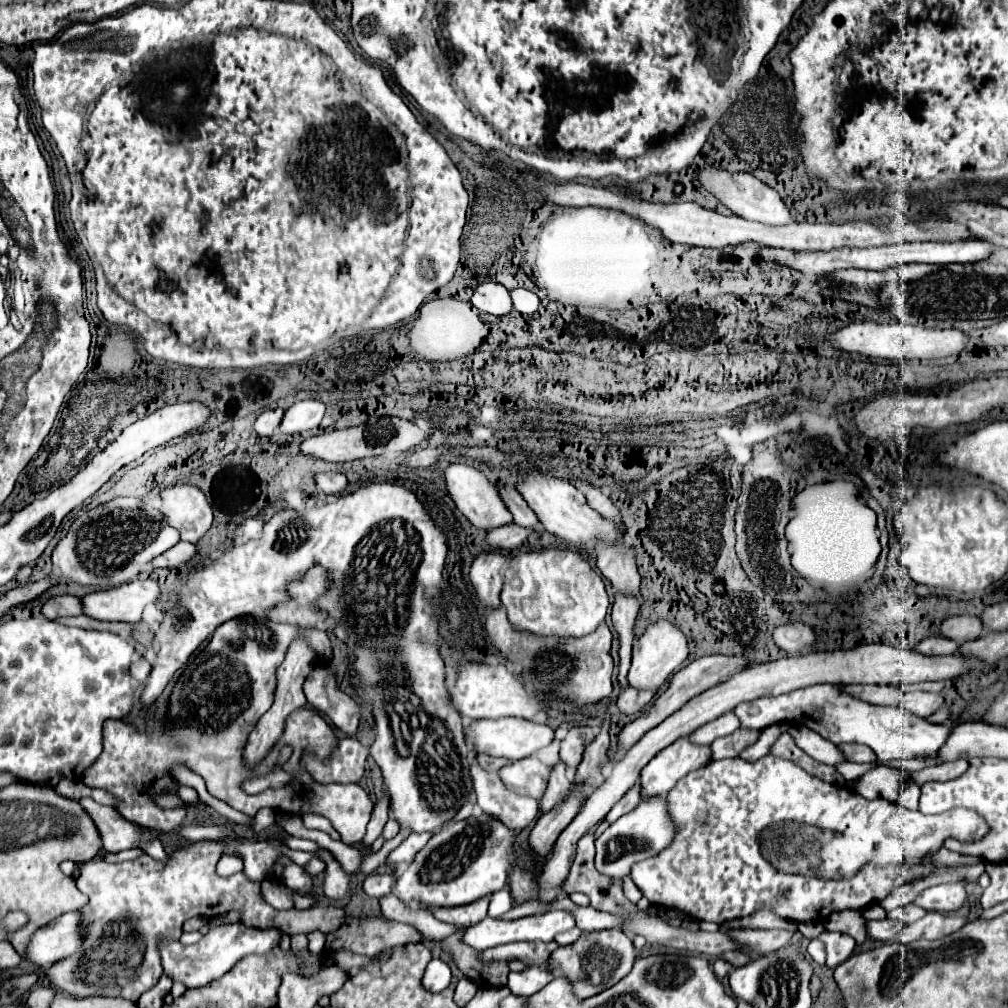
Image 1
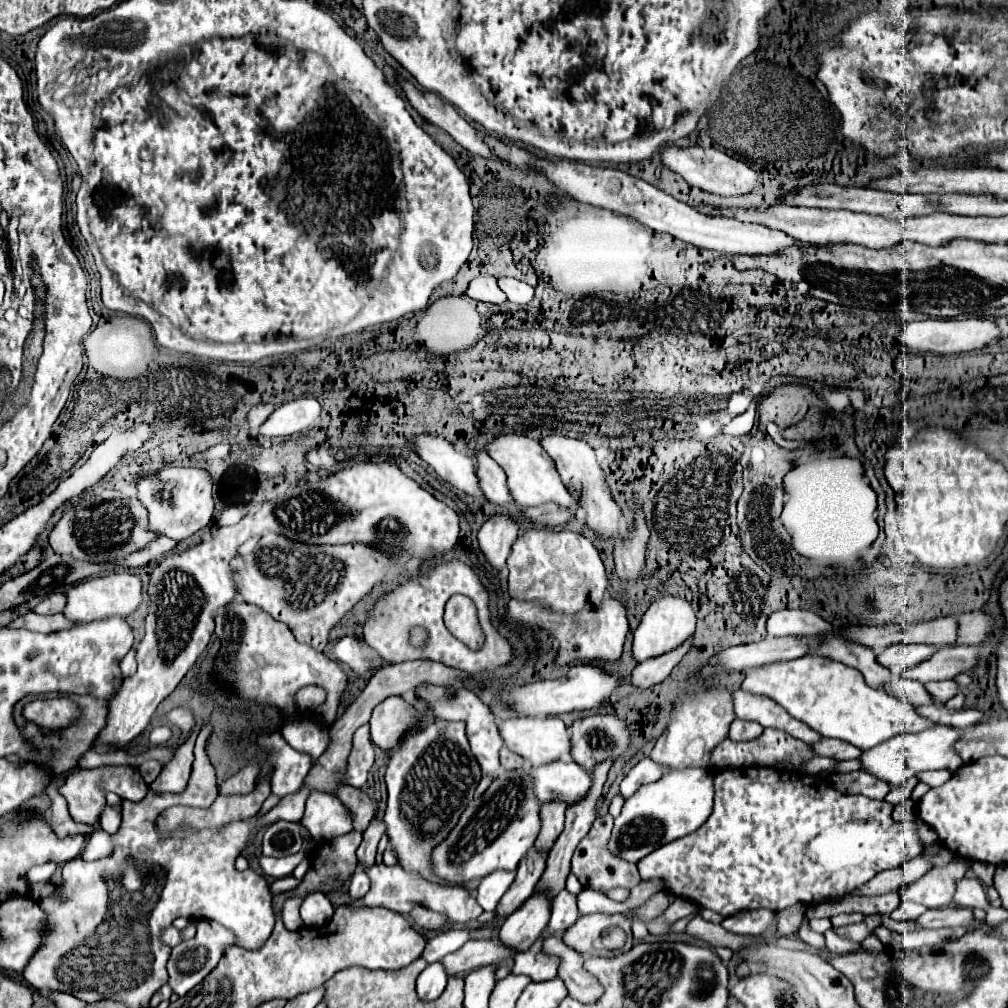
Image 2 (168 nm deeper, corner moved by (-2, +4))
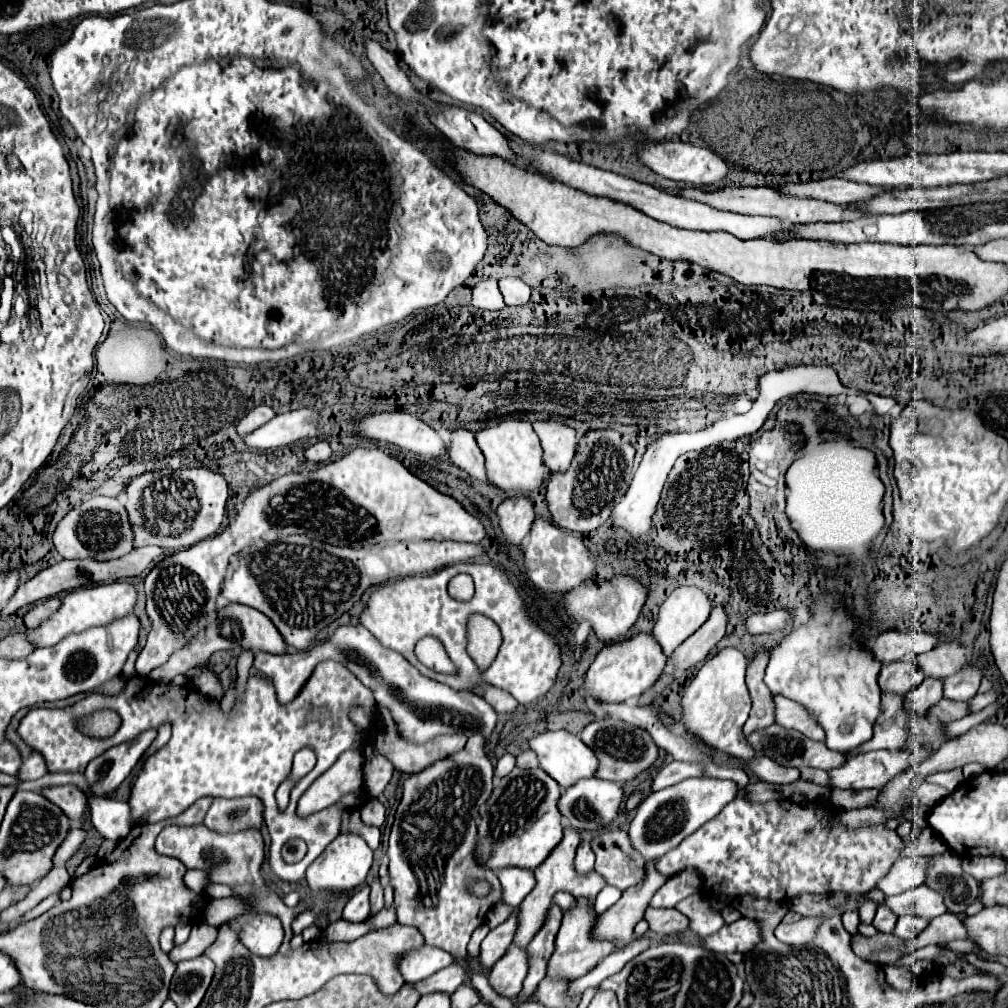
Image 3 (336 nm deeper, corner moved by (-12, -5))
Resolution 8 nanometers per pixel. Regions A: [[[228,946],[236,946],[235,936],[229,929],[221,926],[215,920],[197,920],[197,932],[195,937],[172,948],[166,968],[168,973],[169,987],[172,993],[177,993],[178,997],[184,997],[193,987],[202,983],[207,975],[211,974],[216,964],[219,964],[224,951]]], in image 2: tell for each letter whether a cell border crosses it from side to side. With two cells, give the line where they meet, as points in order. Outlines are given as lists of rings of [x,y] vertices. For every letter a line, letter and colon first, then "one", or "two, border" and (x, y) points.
A: one

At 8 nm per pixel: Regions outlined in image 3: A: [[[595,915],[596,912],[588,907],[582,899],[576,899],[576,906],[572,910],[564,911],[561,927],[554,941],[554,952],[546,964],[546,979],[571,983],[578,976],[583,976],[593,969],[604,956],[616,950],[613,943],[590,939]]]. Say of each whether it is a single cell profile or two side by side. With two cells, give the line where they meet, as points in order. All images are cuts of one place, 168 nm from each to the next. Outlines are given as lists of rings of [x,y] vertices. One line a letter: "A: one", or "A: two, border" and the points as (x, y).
A: one

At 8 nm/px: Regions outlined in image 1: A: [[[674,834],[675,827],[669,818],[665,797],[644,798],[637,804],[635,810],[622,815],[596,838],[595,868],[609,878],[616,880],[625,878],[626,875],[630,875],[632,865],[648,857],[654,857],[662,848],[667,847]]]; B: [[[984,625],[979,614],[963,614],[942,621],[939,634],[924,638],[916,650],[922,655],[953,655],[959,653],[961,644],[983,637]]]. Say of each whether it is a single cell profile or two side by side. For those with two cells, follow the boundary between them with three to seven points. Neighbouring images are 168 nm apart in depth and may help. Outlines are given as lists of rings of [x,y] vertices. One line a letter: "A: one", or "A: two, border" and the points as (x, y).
A: one
B: two, border (939, 634), (952, 638), (960, 644)

